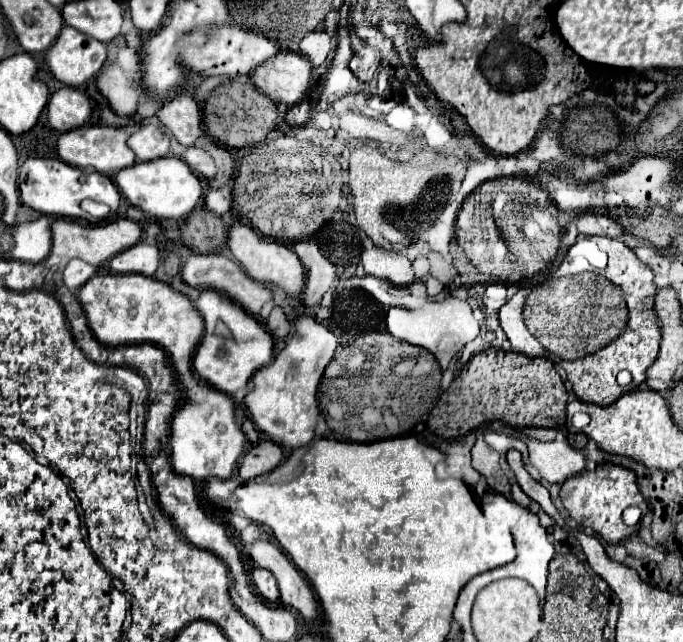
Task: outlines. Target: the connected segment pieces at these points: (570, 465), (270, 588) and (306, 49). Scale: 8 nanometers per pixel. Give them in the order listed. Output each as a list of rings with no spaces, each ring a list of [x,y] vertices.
[[[559,434],[553,442],[527,440],[529,458],[533,458],[533,466],[539,470],[541,478],[547,482],[563,484],[567,478],[585,472],[585,454],[569,446],[563,434]]]
[[[255,568],[253,570],[255,574],[255,586],[259,588],[261,596],[271,600],[271,602],[277,602],[279,600],[279,588],[277,588],[277,582],[275,582],[275,576],[269,572],[269,570],[263,570],[263,568]]]
[[[319,30],[319,32],[313,32],[313,34],[307,34],[301,42],[299,42],[299,52],[305,54],[313,66],[319,66],[325,62],[327,54],[329,54],[329,34],[325,30]]]

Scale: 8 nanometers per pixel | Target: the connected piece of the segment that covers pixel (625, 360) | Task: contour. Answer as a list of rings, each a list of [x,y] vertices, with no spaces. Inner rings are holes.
[[[613,240],[611,250],[609,250],[609,264],[601,274],[623,288],[627,308],[629,308],[629,324],[627,324],[625,332],[615,342],[607,344],[603,350],[589,354],[585,358],[565,360],[563,368],[567,372],[569,382],[573,384],[573,392],[577,394],[577,398],[581,402],[607,406],[607,404],[615,402],[621,394],[635,390],[645,380],[645,372],[653,364],[653,360],[657,358],[657,352],[659,352],[661,326],[659,326],[659,320],[655,314],[655,294],[657,294],[657,286],[653,282],[655,274],[647,264],[643,264],[637,258],[637,254],[631,248],[627,248],[623,242]],[[621,370],[631,372],[631,378],[633,378],[631,384],[619,386],[617,374]]]

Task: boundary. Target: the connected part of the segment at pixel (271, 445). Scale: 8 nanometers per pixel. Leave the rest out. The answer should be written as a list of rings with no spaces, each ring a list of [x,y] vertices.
[[[261,440],[243,458],[239,466],[239,476],[243,480],[253,480],[265,472],[275,470],[281,464],[281,460],[283,460],[283,450],[271,440]]]

